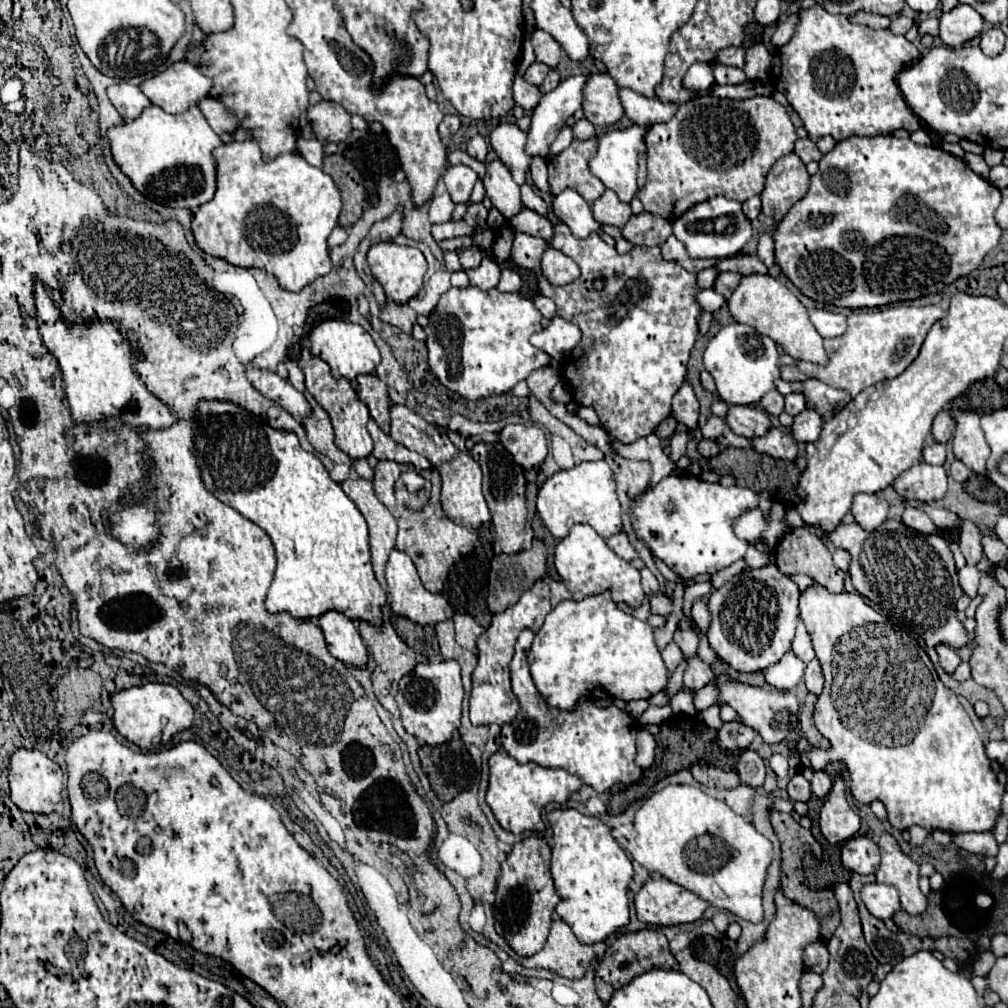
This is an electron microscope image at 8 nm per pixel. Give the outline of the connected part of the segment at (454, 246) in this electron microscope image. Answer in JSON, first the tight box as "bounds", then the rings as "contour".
{"bounds":[440,236,473,251],"contour":[[[470,236],[454,237],[452,239],[446,239],[446,241],[442,241],[442,243],[440,243],[440,247],[442,247],[444,251],[468,249],[468,247],[472,247],[472,245],[473,242]]]}

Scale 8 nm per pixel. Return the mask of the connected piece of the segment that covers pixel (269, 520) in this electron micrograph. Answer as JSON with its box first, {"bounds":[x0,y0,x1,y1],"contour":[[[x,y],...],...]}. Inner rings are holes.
{"bounds":[196,403,386,627],"contour":[[[200,403],[198,427],[204,429],[204,433],[196,435],[198,463],[204,485],[220,501],[260,525],[270,535],[276,547],[278,567],[264,599],[266,611],[290,613],[294,619],[312,619],[328,611],[338,611],[344,613],[348,619],[368,621],[374,627],[380,627],[386,593],[372,571],[366,519],[356,503],[342,491],[342,487],[330,479],[322,461],[304,451],[294,433],[276,431],[268,423],[264,423],[264,419],[232,403]]]}

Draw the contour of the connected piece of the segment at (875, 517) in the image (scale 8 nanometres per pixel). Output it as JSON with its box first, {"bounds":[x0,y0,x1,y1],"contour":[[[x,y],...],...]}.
{"bounds":[850,493,888,531],"contour":[[[858,493],[858,495],[854,495],[850,513],[854,515],[856,523],[858,523],[864,531],[874,531],[874,529],[878,529],[878,527],[886,521],[886,517],[888,517],[888,503],[886,503],[886,499],[882,499],[882,497],[878,497],[878,495]]]}

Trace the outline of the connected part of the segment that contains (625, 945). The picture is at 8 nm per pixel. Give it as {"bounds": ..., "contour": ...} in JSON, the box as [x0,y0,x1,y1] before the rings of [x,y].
{"bounds":[596,929,676,1003],"contour":[[[642,929],[636,933],[624,933],[616,939],[616,943],[606,951],[598,971],[596,971],[596,991],[600,995],[600,999],[604,1003],[610,1001],[612,993],[616,991],[616,983],[618,989],[628,985],[634,977],[650,971],[650,969],[674,969],[676,967],[676,959],[668,949],[668,939],[662,935],[662,941],[658,937],[658,931],[650,931],[650,929]]]}

